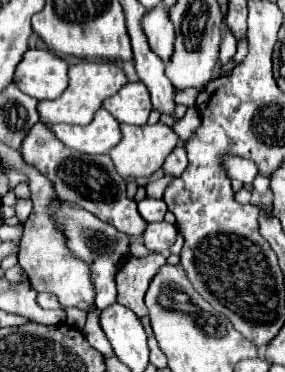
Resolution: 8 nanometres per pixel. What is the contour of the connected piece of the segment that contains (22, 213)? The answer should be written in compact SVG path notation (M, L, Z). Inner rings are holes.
M18 199L18 205L16 205L16 217L20 219L20 223L26 223L26 219L32 215L32 201L26 201L26 199Z

